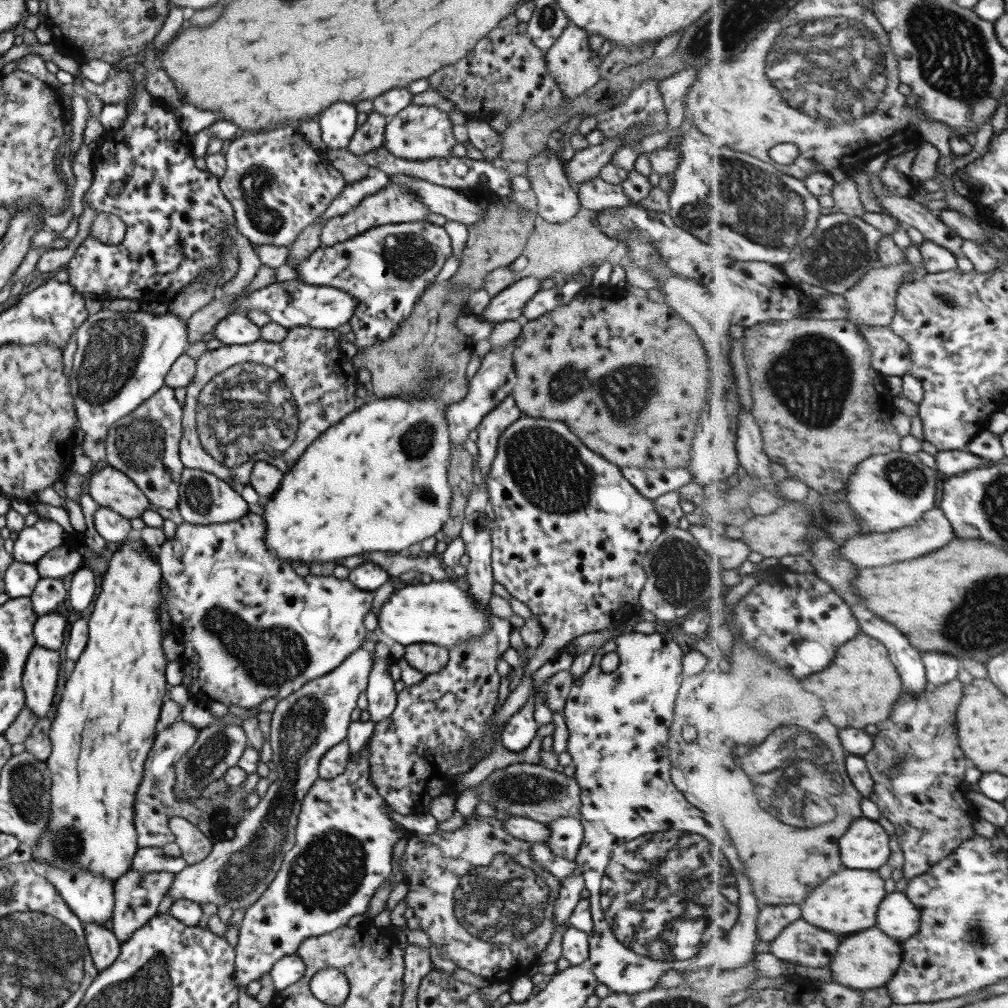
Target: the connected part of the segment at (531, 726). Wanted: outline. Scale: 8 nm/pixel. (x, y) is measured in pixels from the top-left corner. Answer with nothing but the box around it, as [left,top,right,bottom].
[500,694,538,753]

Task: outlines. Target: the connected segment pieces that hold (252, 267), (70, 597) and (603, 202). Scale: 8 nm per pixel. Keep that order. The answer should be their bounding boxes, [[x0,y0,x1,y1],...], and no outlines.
[[221,224,260,294],[65,566,95,615],[579,176,630,211]]

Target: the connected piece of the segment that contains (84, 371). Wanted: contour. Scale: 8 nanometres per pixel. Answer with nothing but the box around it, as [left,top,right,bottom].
[68,310,187,444]

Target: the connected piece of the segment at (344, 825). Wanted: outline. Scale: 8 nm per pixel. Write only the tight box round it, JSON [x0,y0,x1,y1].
[234,742,409,987]

